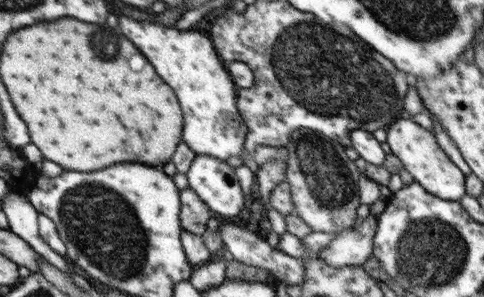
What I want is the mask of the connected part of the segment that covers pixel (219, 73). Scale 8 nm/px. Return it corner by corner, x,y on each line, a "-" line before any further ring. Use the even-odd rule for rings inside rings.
120,17
118,21
122,33
128,39
134,39
134,43
138,43
138,47
142,47
146,55
150,55
150,63
158,67
162,79
166,79
166,83
170,83
170,87
174,87
174,91
182,95
182,111
186,111
186,145
197,155
211,155
224,162
228,157
239,157
245,147
248,128
237,108
236,85
226,68
227,64
214,51
212,41
200,33
194,33
194,30
178,31
174,27
162,27
158,23
152,23
151,20
148,23

